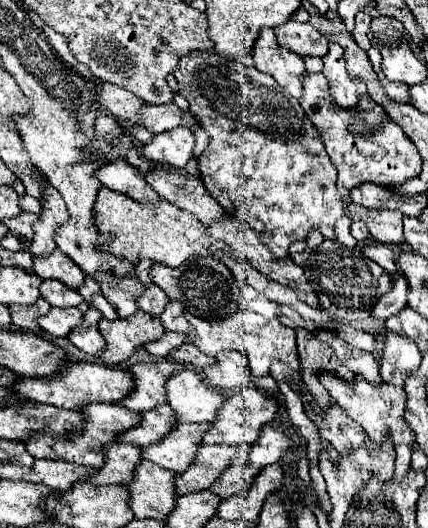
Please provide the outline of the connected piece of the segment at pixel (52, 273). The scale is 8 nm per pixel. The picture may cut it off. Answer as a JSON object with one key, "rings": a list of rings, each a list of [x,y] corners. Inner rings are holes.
{"rings":[[[55,249],[45,257],[33,255],[33,271],[41,279],[59,279],[73,289],[77,289],[85,277],[83,271],[61,249]]]}

